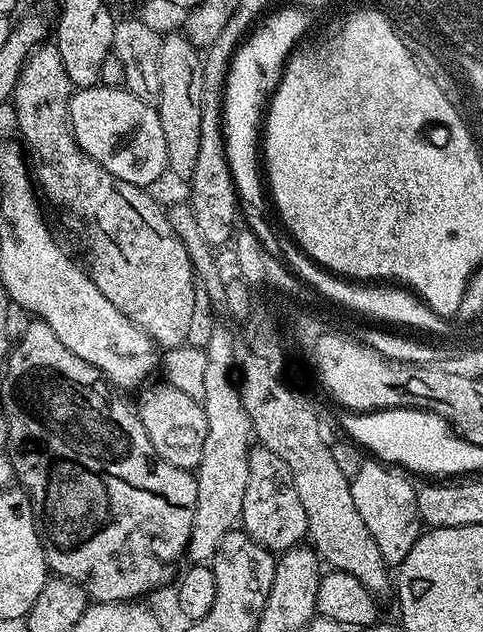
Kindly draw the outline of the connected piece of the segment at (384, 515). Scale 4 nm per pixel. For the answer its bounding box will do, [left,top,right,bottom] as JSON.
[350,460,422,567]

